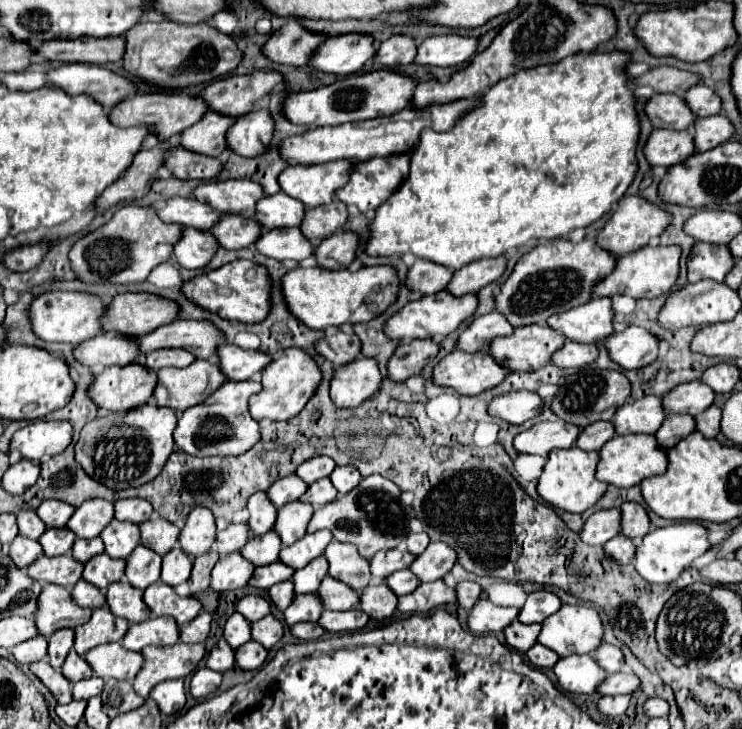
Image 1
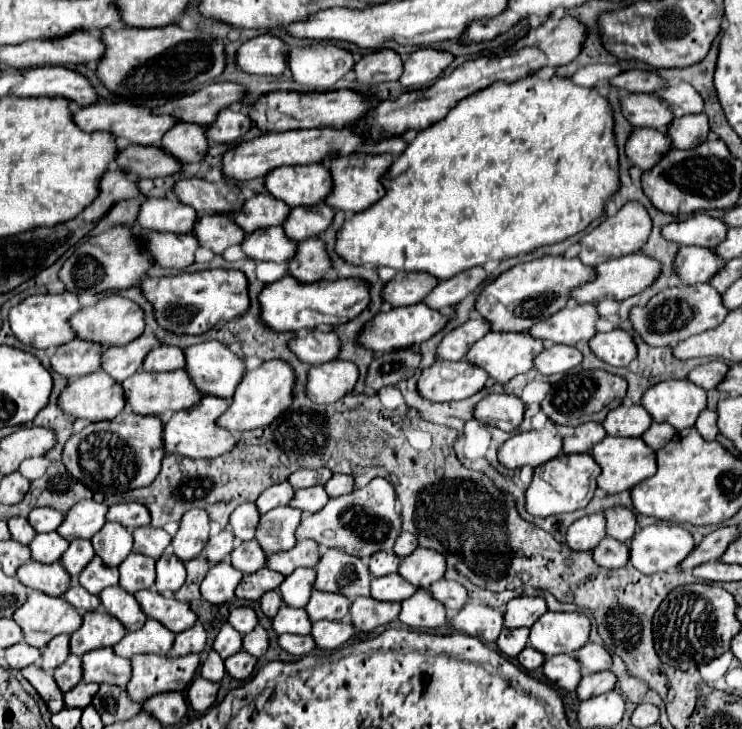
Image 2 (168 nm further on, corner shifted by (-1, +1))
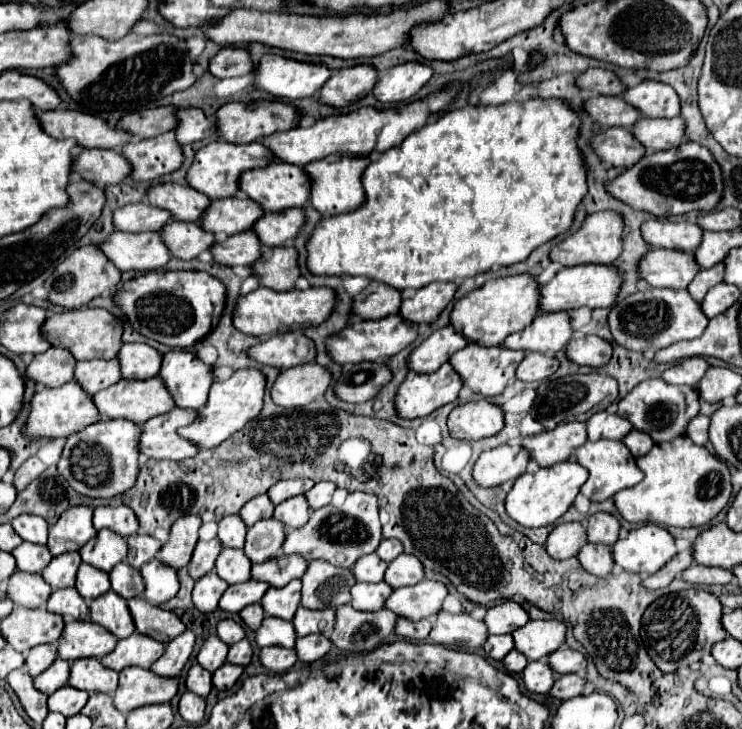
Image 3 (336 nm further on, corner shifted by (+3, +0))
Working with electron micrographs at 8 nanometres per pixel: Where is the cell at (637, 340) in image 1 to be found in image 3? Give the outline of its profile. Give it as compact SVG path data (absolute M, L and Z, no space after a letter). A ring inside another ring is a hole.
M577 335L567 345L567 357L577 365L601 367L611 361L613 347L597 335Z

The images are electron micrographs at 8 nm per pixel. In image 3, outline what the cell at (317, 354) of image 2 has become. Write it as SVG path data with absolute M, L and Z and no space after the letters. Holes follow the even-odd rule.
M293 331L277 337L267 337L263 343L249 349L249 357L265 365L289 369L295 365L315 361L317 349L307 335L303 335L301 331Z

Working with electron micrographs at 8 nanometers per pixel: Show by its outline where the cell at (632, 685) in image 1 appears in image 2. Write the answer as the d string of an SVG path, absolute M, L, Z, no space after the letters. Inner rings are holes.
M605 670L605 672L595 672L595 674L583 674L581 684L577 686L575 692L579 700L587 700L591 696L611 692L613 688L617 688L617 678L613 672Z

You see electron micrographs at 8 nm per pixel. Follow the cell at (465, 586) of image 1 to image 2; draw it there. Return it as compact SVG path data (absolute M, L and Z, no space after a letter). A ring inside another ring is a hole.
M445 578L437 580L437 584L431 584L427 592L429 596L433 596L433 600L441 602L449 612L457 612L467 598L467 590L459 582L449 582Z

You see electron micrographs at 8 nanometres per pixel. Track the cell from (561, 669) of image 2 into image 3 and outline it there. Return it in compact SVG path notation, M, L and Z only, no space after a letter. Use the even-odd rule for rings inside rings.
M545 659L529 663L527 669L523 671L523 683L533 693L549 693L553 687L553 681L555 681L555 673Z

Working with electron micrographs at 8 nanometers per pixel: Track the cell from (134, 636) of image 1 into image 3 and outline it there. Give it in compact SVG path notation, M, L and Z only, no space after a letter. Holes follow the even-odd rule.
M133 633L127 639L121 639L117 647L101 659L105 667L111 667L115 671L121 671L129 665L137 665L143 669L149 669L165 651L165 645L143 635L143 633Z

